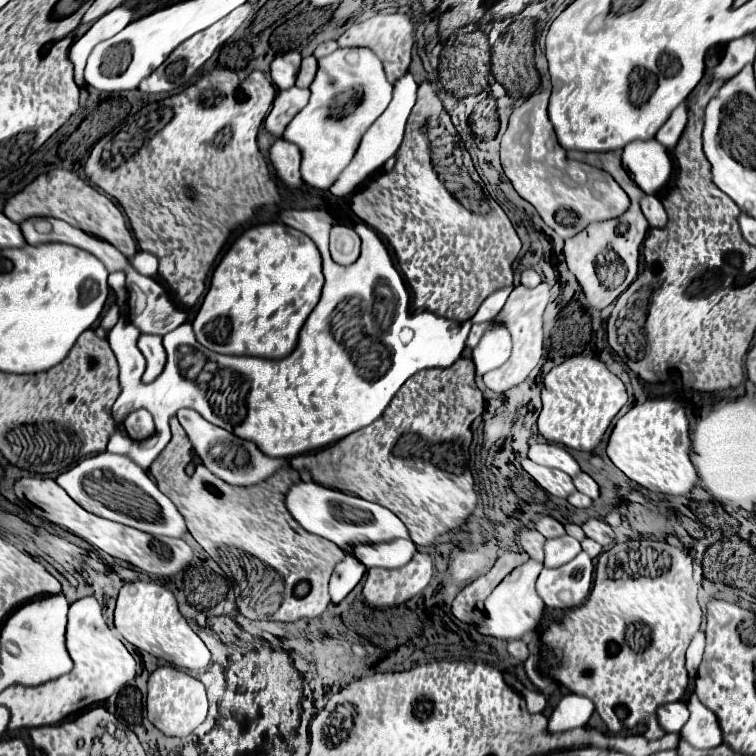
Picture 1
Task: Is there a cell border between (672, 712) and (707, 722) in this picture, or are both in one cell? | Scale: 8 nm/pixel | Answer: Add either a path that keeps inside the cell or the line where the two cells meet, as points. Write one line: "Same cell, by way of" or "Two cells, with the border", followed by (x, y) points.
Two cells, with the border (680, 733), (681, 729), (683, 729), (683, 727), (687, 724), (687, 721), (690, 717), (690, 711), (685, 700)

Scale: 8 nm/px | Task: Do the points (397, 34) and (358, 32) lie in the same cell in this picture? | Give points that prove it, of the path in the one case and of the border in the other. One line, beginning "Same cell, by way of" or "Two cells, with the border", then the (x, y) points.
Same cell, by way of (398, 30)

